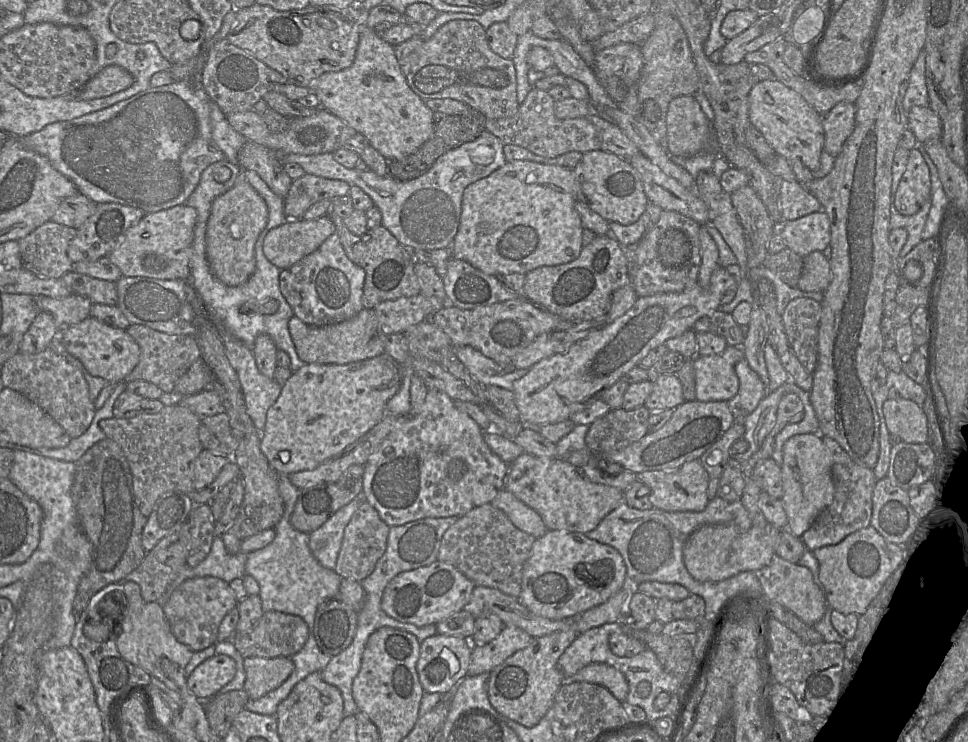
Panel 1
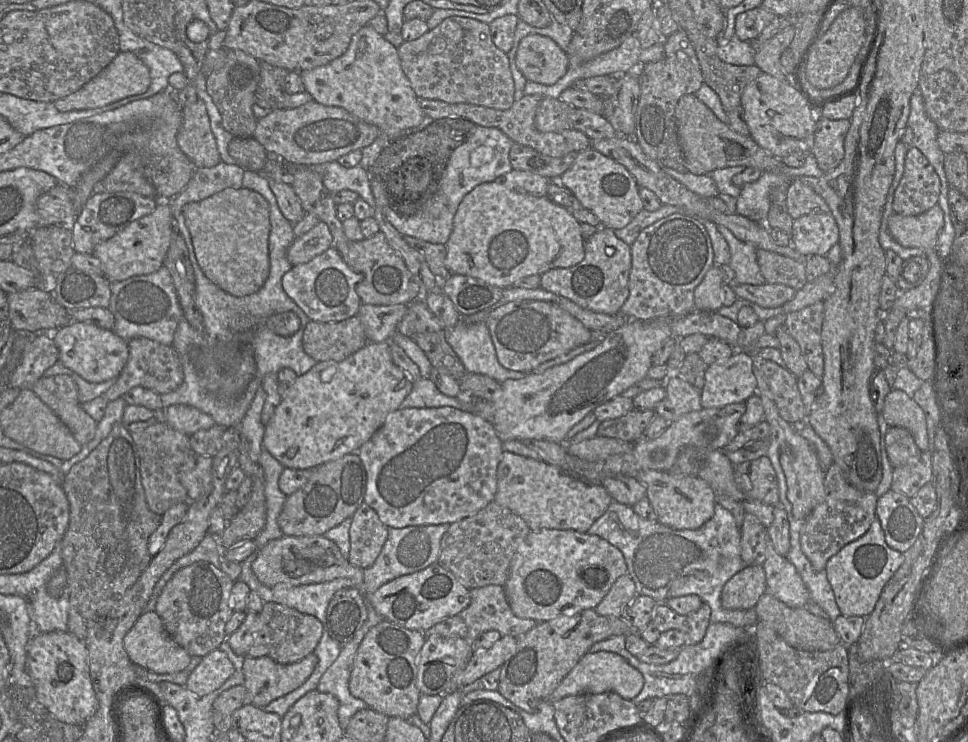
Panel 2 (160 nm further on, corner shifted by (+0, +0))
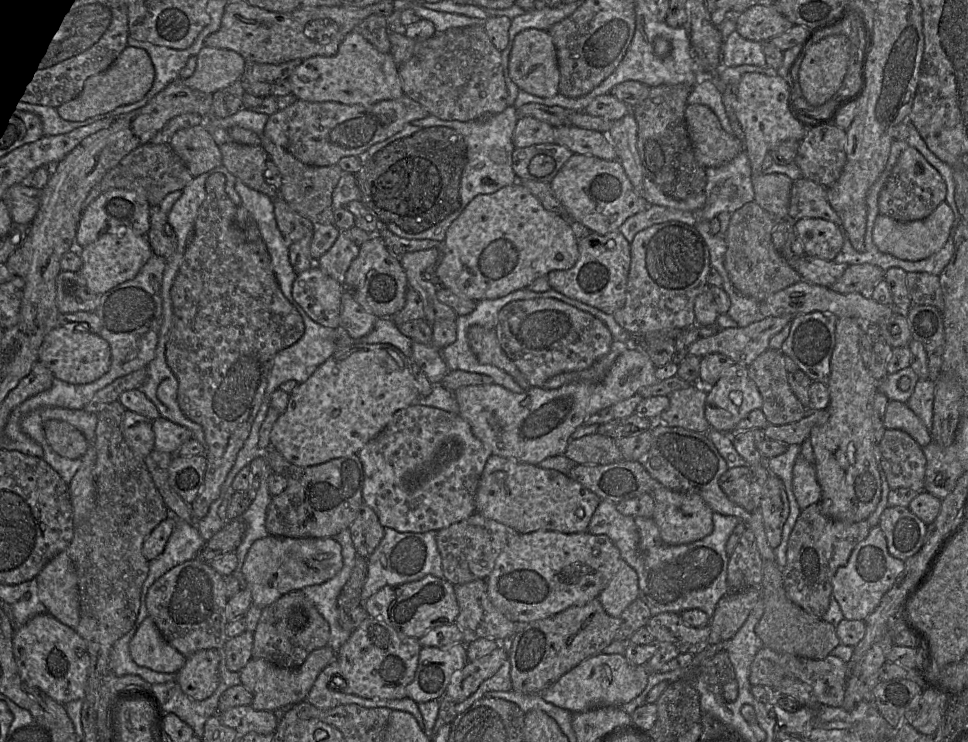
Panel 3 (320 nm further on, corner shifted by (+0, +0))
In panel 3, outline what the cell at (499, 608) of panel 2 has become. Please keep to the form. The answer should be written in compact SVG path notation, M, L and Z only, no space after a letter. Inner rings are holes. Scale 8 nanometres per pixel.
M486 580L456 585L455 594L459 605L456 624L463 633L462 643L481 638L509 641L517 632L517 624L491 602Z

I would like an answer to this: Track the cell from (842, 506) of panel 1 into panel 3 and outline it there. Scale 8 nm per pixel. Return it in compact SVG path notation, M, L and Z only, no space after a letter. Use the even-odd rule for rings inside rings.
M818 503L803 509L788 540L786 565L782 568L783 584L787 597L804 611L822 619L828 610L832 596L832 578L834 574L839 567L847 563L853 549L869 535L870 530L871 527L867 520L851 523L826 517L822 514Z

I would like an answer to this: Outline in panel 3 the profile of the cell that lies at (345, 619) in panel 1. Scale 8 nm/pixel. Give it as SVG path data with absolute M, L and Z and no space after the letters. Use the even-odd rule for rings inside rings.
M357 556L348 582L337 598L338 621L348 631L354 631L367 617L362 590L368 577L367 559Z

